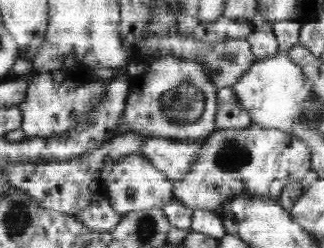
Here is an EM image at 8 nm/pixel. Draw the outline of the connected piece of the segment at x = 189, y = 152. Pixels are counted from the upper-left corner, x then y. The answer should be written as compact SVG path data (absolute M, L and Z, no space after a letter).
M149 137L142 145L142 154L174 184L190 171L199 148L206 138L179 140L178 138Z

